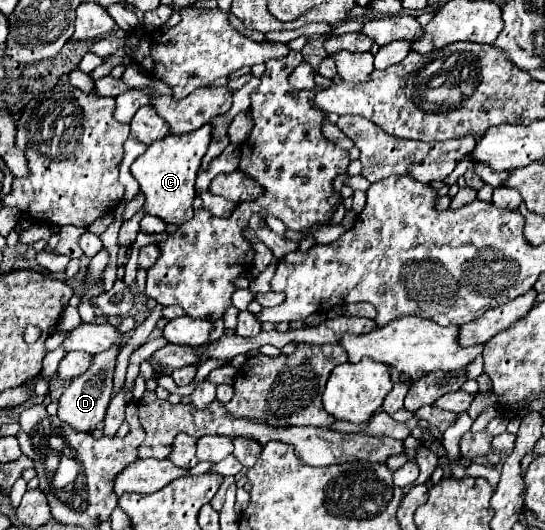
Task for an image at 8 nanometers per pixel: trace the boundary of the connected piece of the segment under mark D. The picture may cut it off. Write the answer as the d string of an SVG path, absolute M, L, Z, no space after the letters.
M112 345L110 349L92 355L90 367L86 373L78 375L72 379L68 389L64 389L60 401L58 401L58 417L60 421L72 425L78 431L94 431L96 423L100 423L106 415L108 403L112 399L112 389L114 389L114 369L116 369L116 357L118 357L120 345Z

